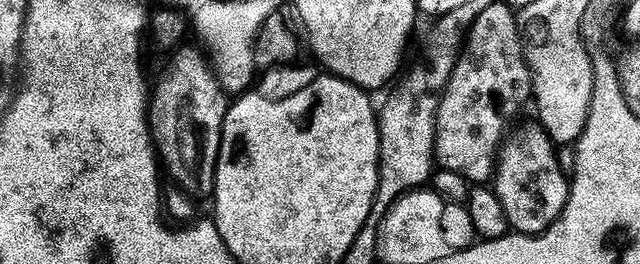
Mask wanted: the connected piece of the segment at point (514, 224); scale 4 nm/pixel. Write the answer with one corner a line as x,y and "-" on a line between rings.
540,126
524,128
516,134
514,132
505,143
496,166
494,191
498,202
502,202
506,210
508,226
513,233
521,236
542,236
546,230
554,226
554,222
558,222
558,218
562,218
570,191
570,176
569,173
564,173
564,168
560,165
560,156
556,151
558,145

